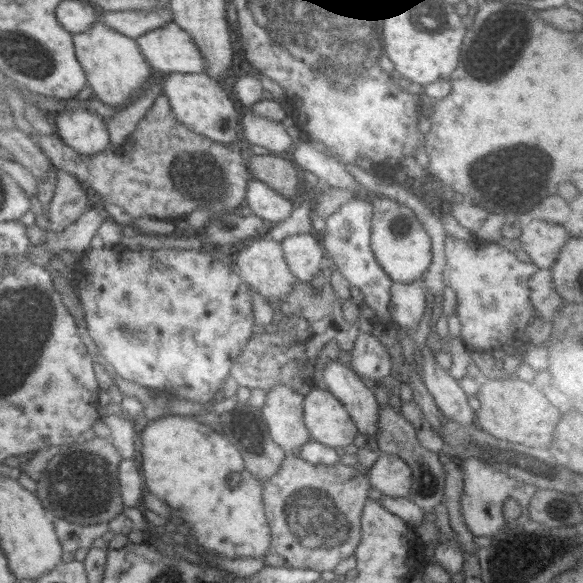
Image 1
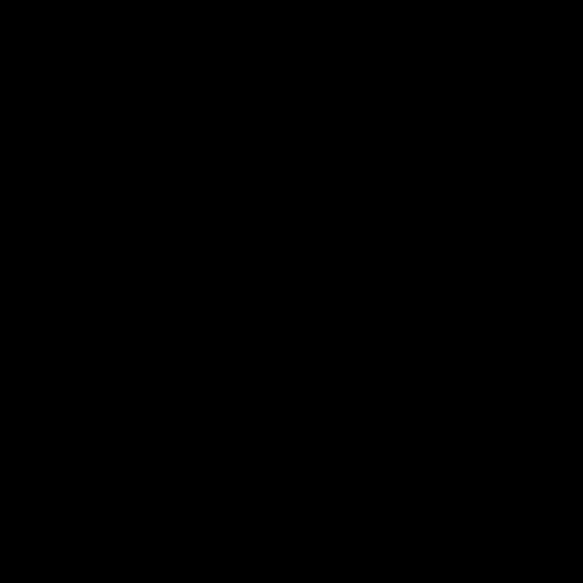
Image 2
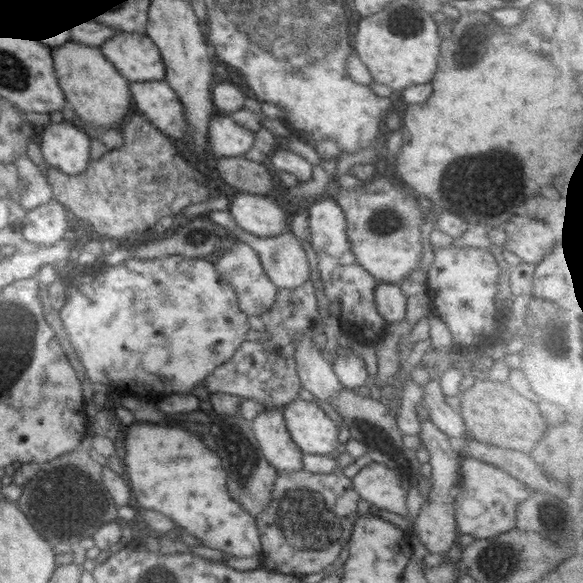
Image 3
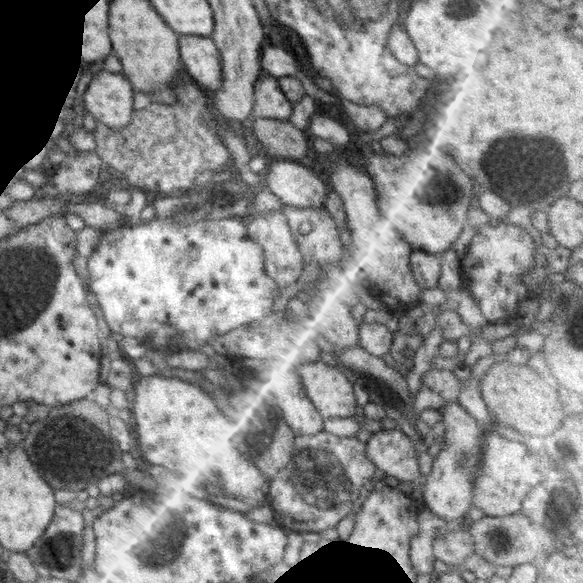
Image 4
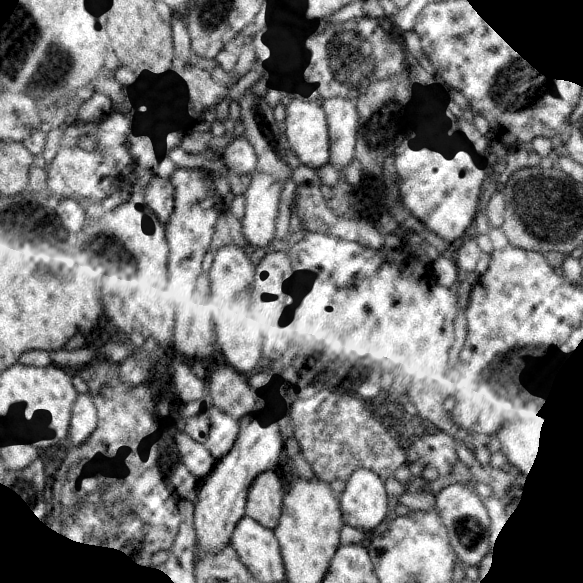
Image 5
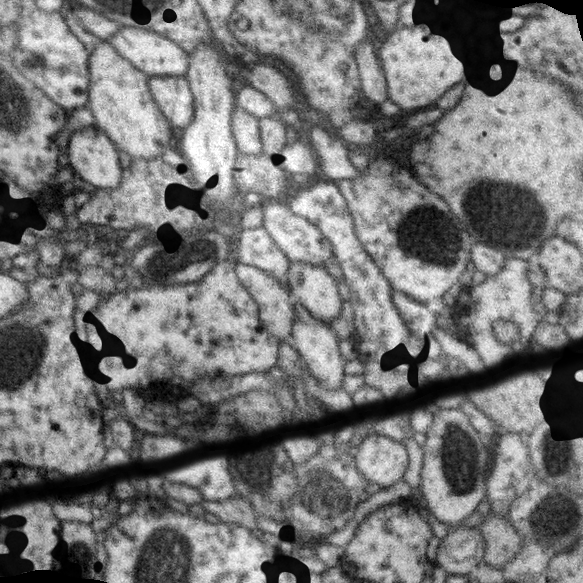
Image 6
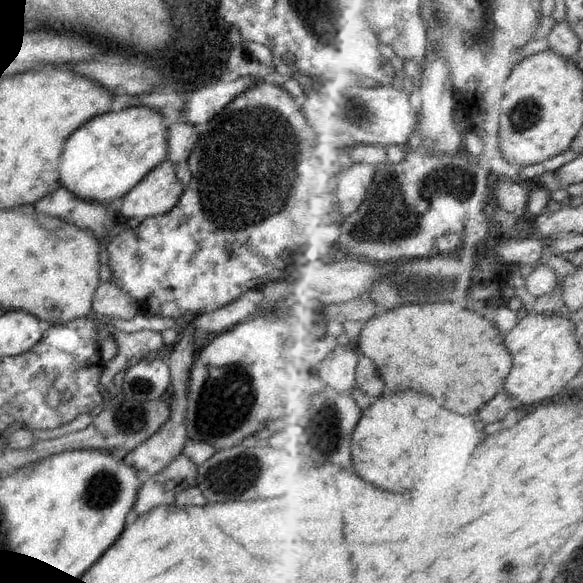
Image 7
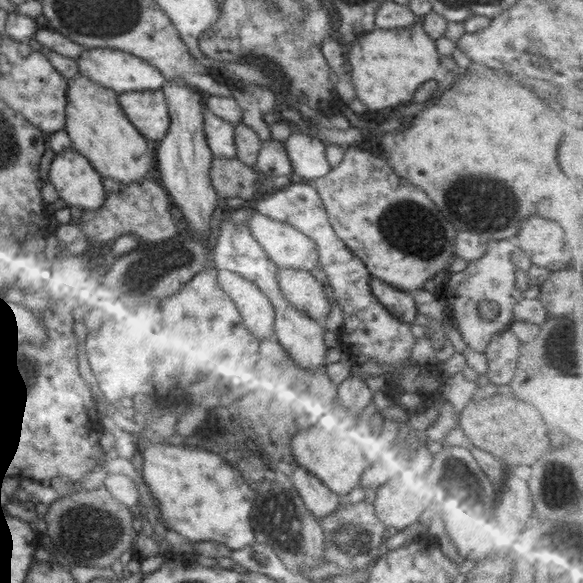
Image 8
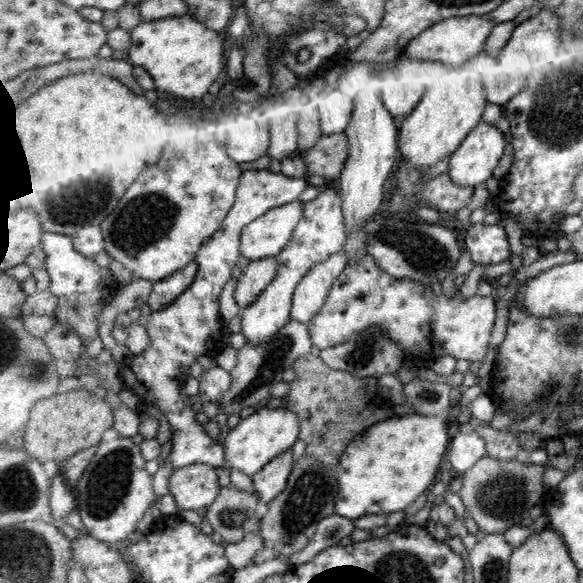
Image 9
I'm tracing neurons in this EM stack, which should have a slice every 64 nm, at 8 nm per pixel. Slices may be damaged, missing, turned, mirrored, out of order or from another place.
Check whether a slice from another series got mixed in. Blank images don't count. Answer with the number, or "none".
7

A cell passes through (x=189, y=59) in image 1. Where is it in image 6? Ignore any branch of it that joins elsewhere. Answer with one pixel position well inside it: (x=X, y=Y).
(x=153, y=54)

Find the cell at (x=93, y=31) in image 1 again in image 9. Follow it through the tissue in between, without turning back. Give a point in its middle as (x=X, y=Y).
(x=432, y=132)

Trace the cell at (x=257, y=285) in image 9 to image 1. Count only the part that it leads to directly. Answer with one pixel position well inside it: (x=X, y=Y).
(x=303, y=255)

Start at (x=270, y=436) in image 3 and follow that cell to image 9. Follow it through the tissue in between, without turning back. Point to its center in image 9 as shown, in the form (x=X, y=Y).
(x=272, y=480)

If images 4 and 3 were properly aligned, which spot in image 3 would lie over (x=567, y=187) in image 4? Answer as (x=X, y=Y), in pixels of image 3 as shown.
(x=524, y=203)

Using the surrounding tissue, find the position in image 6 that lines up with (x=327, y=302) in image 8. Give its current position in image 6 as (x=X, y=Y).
(x=344, y=307)

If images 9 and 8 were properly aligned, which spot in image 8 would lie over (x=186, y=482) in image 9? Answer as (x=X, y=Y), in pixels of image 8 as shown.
(x=404, y=498)

